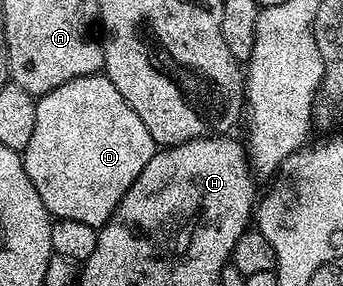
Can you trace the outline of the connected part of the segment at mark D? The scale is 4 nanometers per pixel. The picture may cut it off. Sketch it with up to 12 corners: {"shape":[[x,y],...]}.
{"shape":[[105,74],[36,106],[21,153],[51,217],[101,229],[154,157]]}

